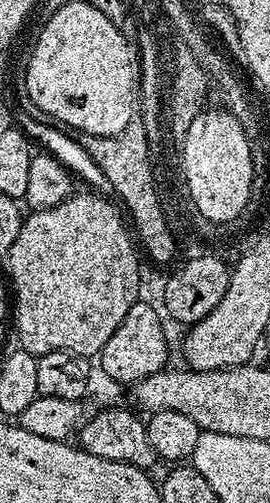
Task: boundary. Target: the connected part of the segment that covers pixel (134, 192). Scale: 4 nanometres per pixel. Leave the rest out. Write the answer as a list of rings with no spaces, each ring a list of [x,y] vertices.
[[[27,102],[24,112],[35,121],[43,122],[48,127],[58,129],[60,132],[69,133],[71,138],[83,146],[89,157],[92,157],[92,161],[100,167],[100,172],[104,173],[104,177],[107,178],[109,190],[111,192],[115,191],[122,198],[123,204],[121,203],[121,206],[124,211],[124,206],[126,206],[127,213],[125,211],[125,214],[132,224],[132,231],[134,227],[139,241],[142,242],[143,248],[141,247],[141,250],[143,252],[146,250],[160,265],[168,264],[171,241],[167,235],[166,227],[163,227],[161,212],[158,211],[158,203],[155,202],[159,193],[154,184],[154,170],[150,164],[148,137],[141,118],[133,119],[119,135],[93,135],[68,125],[68,121],[60,121],[60,117],[52,117],[52,113],[44,113],[40,109],[40,105],[35,103]]]

